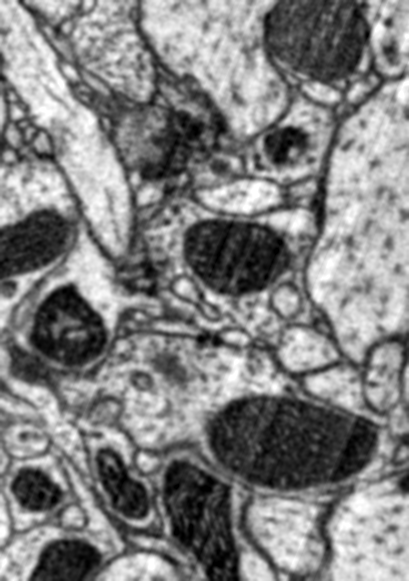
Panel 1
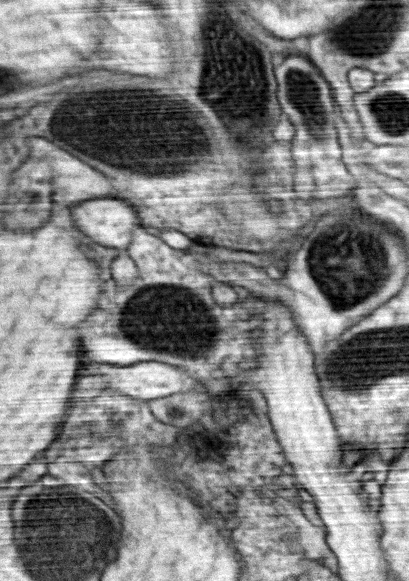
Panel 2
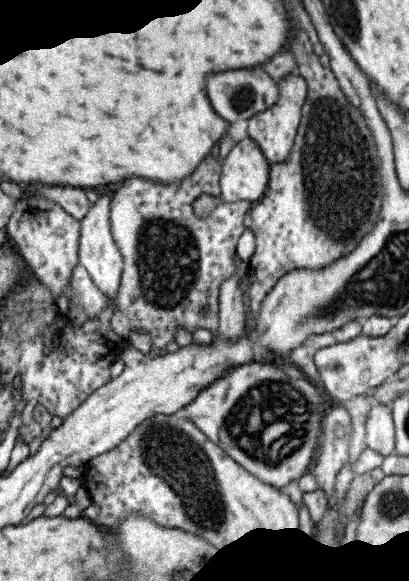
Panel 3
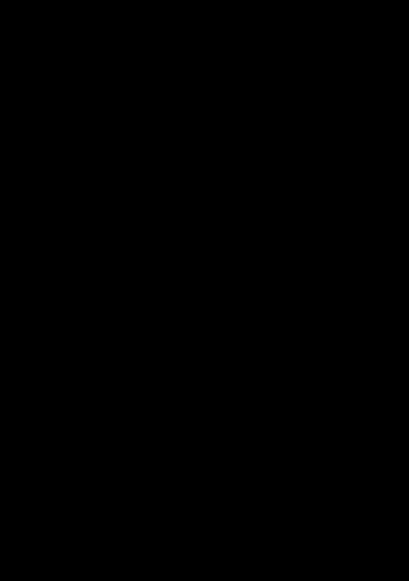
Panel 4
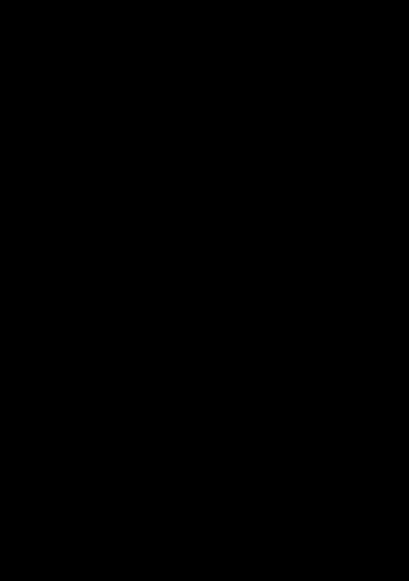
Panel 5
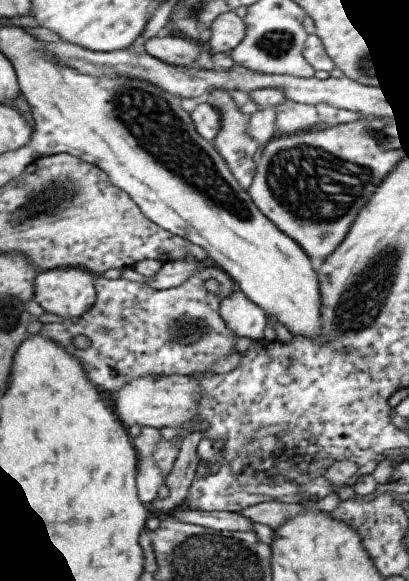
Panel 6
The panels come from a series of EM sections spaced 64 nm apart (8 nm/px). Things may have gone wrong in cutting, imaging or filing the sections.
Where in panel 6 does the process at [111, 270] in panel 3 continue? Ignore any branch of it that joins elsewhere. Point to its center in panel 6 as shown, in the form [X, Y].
[159, 402]

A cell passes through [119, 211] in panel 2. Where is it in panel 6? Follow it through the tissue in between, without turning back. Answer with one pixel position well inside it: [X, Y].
[68, 293]

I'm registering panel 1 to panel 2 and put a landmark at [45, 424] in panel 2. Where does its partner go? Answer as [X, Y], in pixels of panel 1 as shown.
[349, 141]

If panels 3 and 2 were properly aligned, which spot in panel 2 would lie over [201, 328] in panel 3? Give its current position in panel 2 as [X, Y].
[240, 304]

